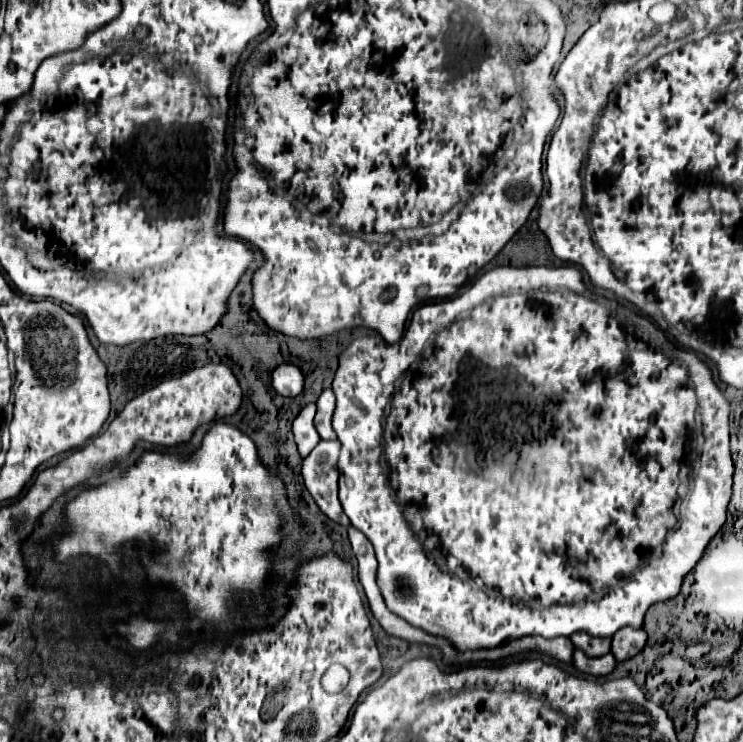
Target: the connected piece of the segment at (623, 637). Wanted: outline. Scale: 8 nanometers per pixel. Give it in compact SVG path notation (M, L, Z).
M625 626L613 634L611 652L621 662L621 660L627 660L629 656L635 656L637 652L641 652L645 642L647 642L647 634L643 632L643 628Z

